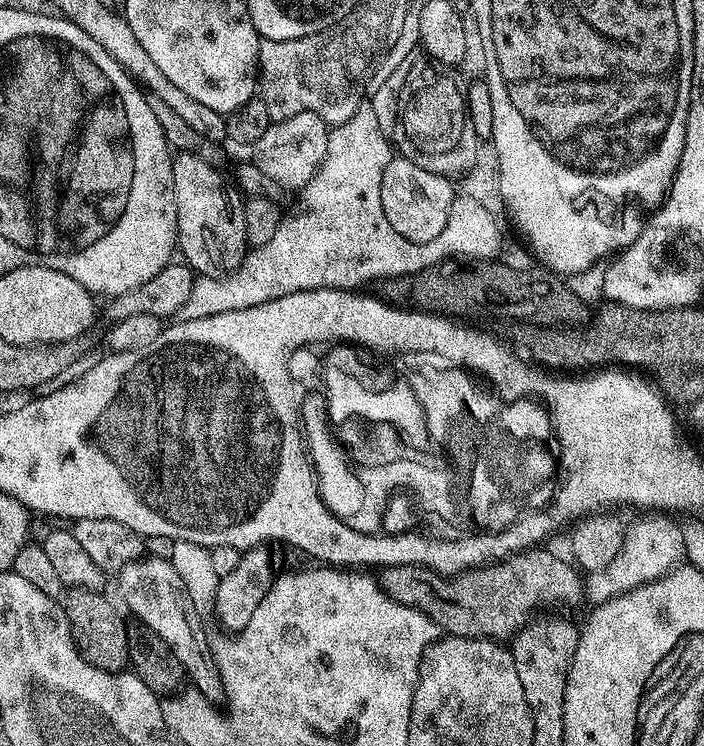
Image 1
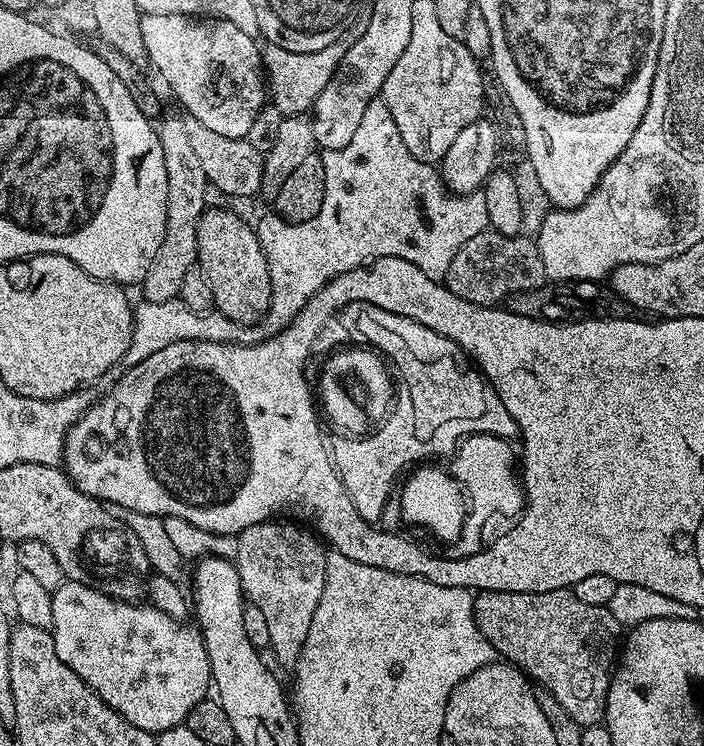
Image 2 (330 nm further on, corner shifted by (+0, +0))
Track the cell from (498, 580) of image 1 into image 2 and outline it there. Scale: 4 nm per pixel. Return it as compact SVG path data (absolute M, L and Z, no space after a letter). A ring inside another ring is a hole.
M559 588L558 590L546 590L545 592L482 592L473 599L472 609L474 610L474 622L478 626L478 630L482 630L486 642L490 642L493 653L501 661L513 664L529 680L539 685L543 691L549 692L554 698L558 698L558 706L562 706L562 710L566 710L566 714L570 714L570 718L574 718L574 722L587 726L603 721L610 682L618 663L618 649L622 644L622 626L618 622L618 618L614 618L614 614L610 614L610 610L606 606L586 606L586 602L582 602L582 598L578 598L572 588Z

